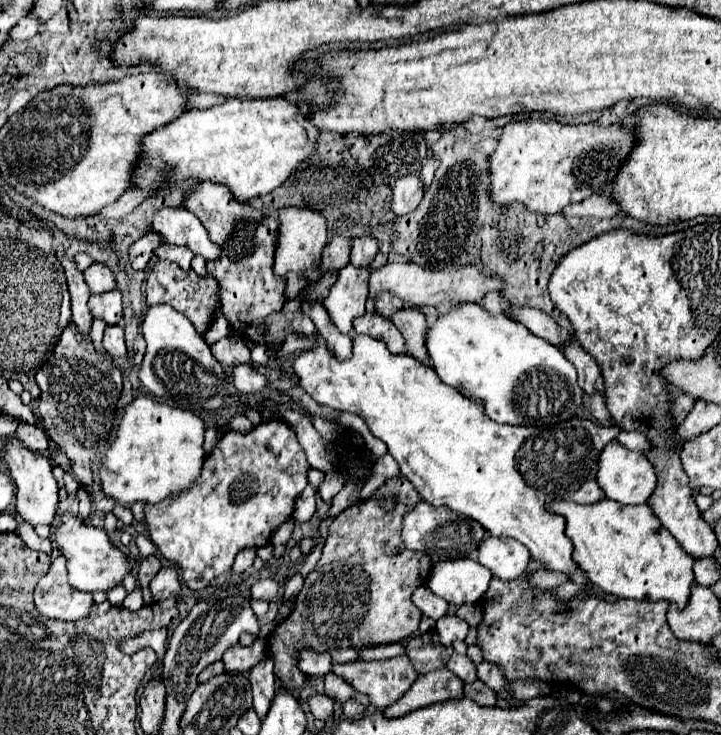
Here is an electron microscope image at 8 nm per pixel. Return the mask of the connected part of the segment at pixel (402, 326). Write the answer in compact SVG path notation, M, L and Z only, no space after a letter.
M406 306L406 308L398 310L398 314L392 316L392 322L396 324L396 328L402 332L404 340L406 340L406 352L410 356L414 356L416 360L420 360L422 364L430 364L430 356L424 346L424 334L428 330L424 314L416 308Z

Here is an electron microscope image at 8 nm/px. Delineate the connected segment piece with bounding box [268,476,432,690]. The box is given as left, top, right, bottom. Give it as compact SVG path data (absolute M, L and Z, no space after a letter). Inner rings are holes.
M400 476L400 478L388 480L386 486L382 486L372 498L344 510L330 522L328 536L322 546L322 556L316 568L306 578L292 614L286 620L282 620L268 636L268 656L272 656L274 672L280 678L284 688L298 690L304 682L304 674L296 666L296 654L300 648L314 648L316 652L328 652L332 648L392 644L392 642L402 642L410 638L418 630L422 612L412 604L410 596L414 588L426 584L426 576L430 576L432 562L422 552L410 552L400 540L400 530L402 530L402 516L410 512L410 508L414 508L414 504L418 504L420 500L422 498L418 496L410 480ZM388 494L398 496L398 504L390 514L380 510L374 502L374 498L388 496Z

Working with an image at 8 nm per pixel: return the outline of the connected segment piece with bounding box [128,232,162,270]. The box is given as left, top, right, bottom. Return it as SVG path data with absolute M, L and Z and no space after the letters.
M146 232L140 240L136 240L130 248L128 248L128 256L130 256L130 266L134 270L144 270L150 256L154 254L154 250L158 248L158 244L162 244L162 240L158 240L156 232Z

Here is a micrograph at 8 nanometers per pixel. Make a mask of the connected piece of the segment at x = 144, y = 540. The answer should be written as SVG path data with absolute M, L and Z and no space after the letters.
M138 534L136 544L138 544L138 550L140 550L142 556L154 556L156 554L156 548L154 548L154 544L152 544L152 540L148 536Z

